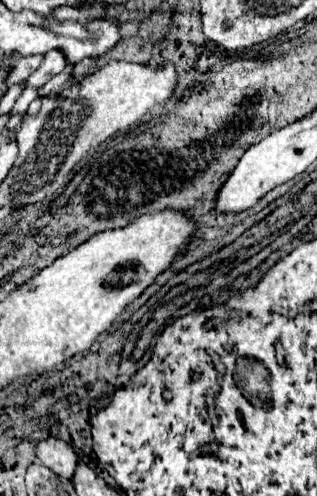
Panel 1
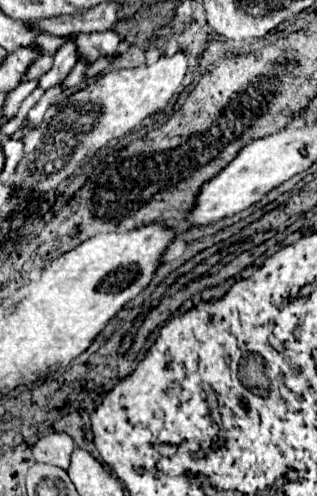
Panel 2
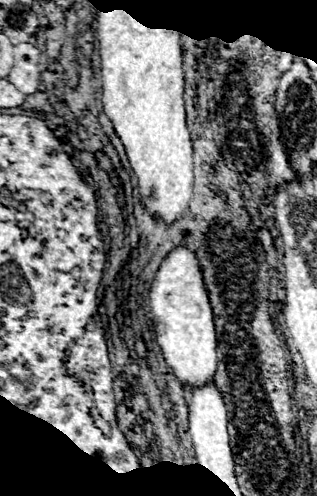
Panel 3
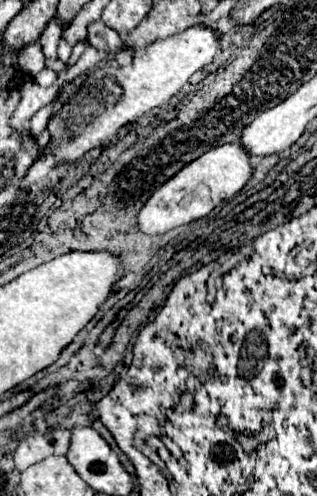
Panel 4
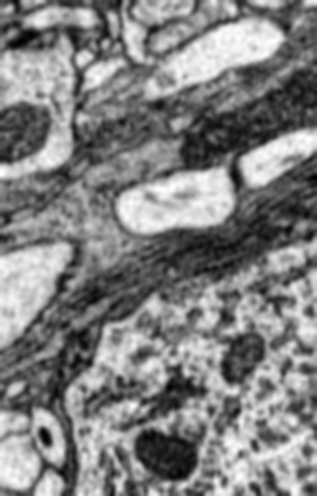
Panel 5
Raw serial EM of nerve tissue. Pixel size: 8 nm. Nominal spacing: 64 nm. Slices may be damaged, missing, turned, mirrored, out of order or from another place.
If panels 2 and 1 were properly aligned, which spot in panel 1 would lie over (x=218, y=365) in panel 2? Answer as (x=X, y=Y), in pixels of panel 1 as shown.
(x=211, y=362)

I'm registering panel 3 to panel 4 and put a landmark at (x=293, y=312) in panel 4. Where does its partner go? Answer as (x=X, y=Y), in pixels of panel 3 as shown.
(x=39, y=347)

